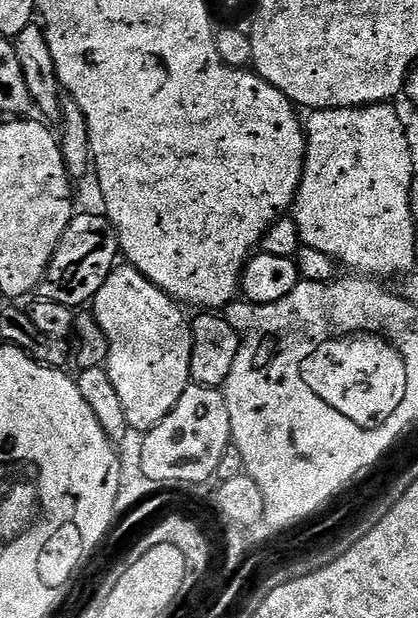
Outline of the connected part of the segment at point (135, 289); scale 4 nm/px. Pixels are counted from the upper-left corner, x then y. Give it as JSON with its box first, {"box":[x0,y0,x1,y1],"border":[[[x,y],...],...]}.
{"box":[91,263,193,431],"border":[[[128,263],[118,264],[111,271],[111,275],[107,279],[107,283],[103,283],[103,287],[99,287],[99,291],[93,297],[91,302],[91,312],[94,318],[101,327],[103,327],[103,333],[107,335],[107,343],[109,344],[109,360],[107,362],[107,368],[111,375],[111,381],[115,383],[115,389],[119,391],[119,399],[123,402],[123,409],[127,411],[127,423],[130,430],[148,431],[154,429],[155,426],[161,422],[167,416],[170,411],[175,407],[175,403],[179,403],[179,399],[183,395],[183,391],[189,388],[191,384],[191,355],[193,354],[193,331],[191,328],[190,318],[185,318],[186,310],[182,308],[178,302],[174,301],[169,294],[165,293],[155,283],[151,283],[151,279],[147,279],[141,274],[140,271],[133,268]]]}

